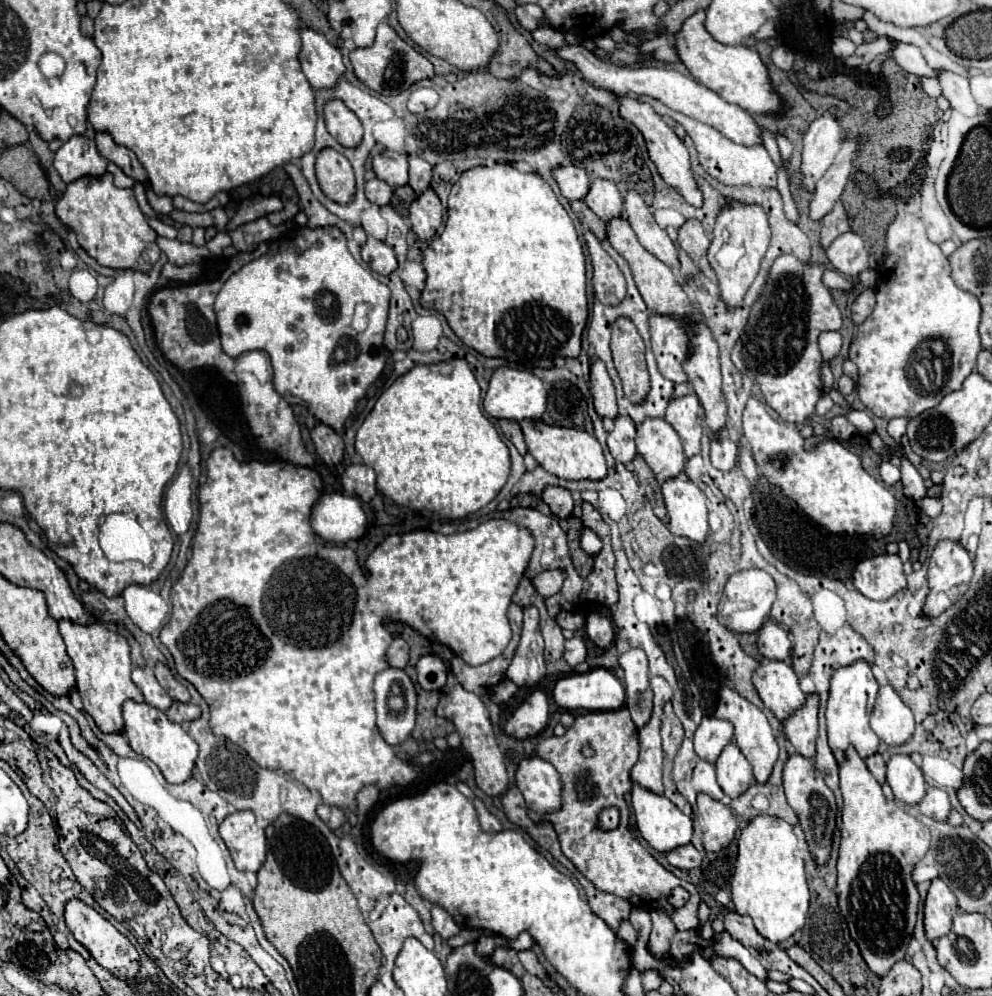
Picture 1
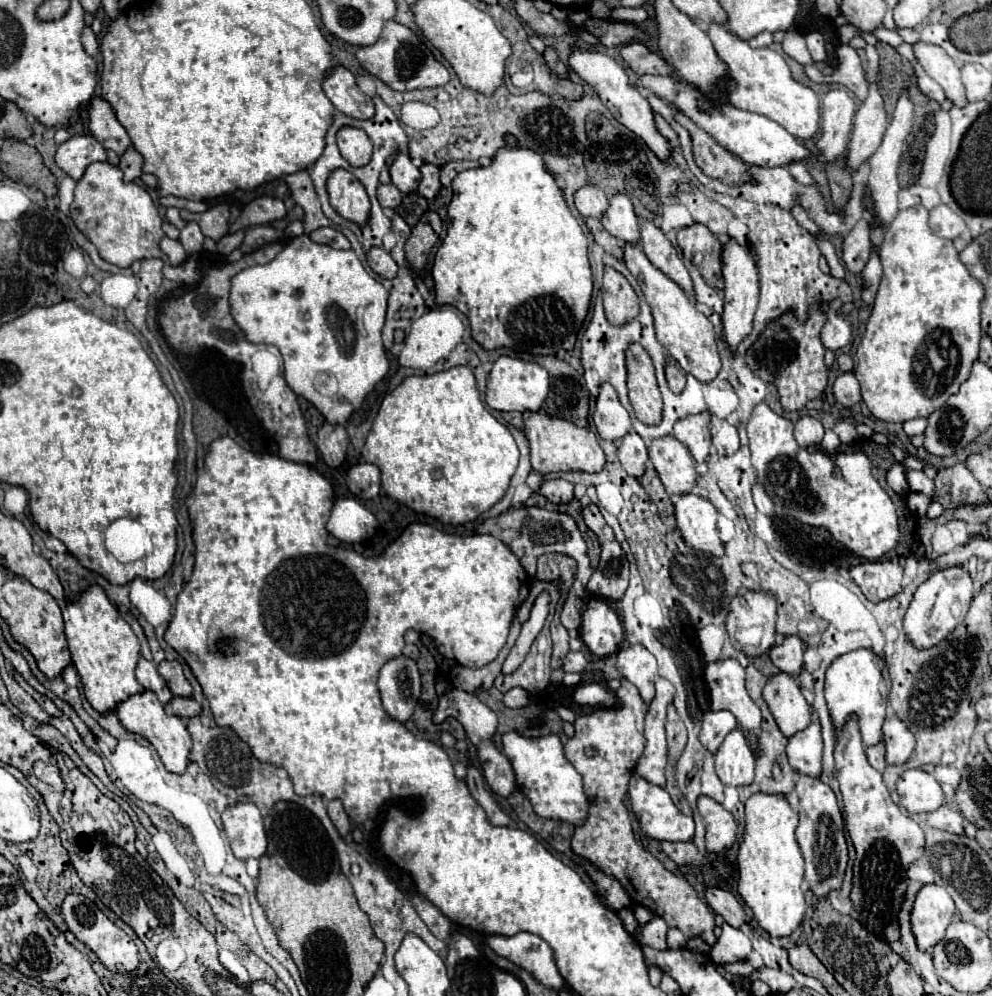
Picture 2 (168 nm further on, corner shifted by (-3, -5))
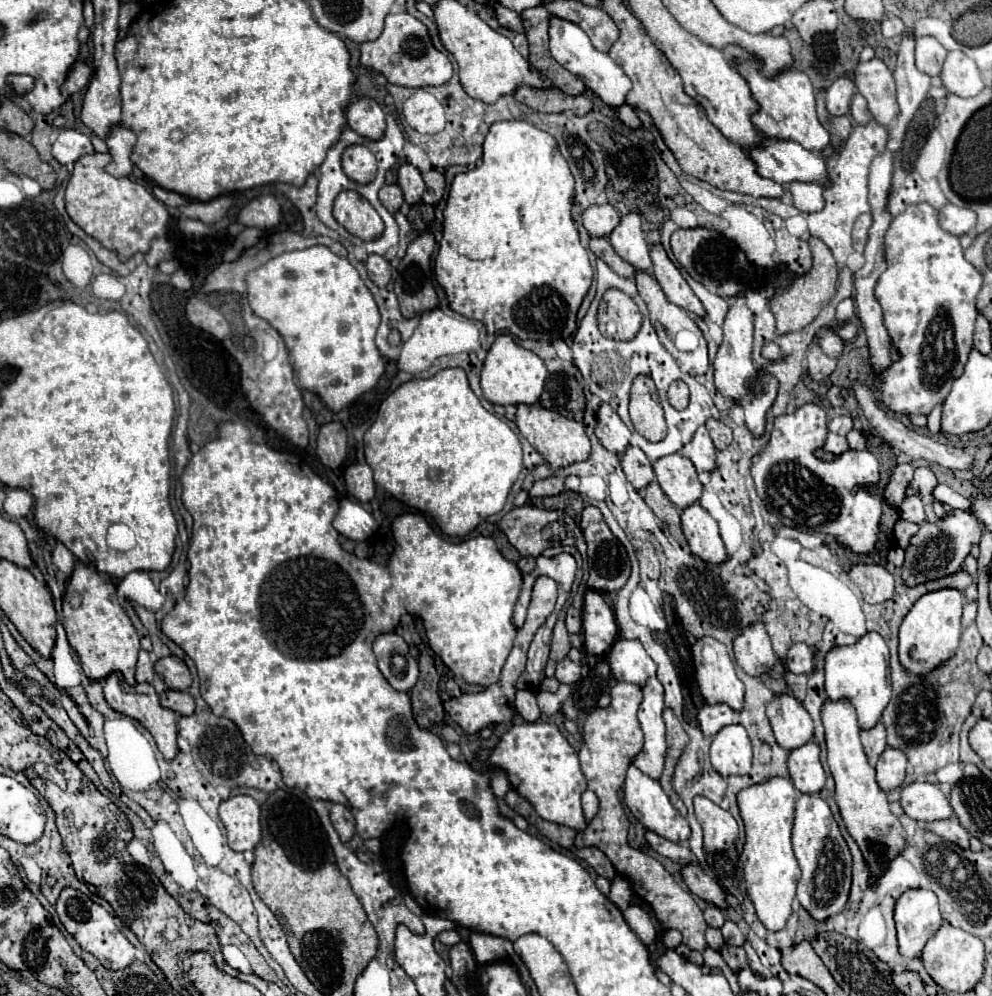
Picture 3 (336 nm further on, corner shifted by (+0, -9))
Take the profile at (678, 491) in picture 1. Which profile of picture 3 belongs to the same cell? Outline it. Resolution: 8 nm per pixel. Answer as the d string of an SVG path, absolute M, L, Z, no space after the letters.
M698 503L682 509L682 531L692 553L700 559L708 563L722 563L726 559L726 549L718 533L718 523Z

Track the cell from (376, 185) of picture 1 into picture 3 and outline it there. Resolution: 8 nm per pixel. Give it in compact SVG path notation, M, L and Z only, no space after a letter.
M384 185L384 187L380 189L380 201L382 201L382 205L394 215L394 213L400 209L402 201L404 201L400 187L398 187L398 185Z

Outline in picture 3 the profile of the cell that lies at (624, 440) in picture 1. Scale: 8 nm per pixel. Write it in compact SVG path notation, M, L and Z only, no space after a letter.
M636 445L628 447L626 453L622 455L622 471L634 489L642 489L654 479L650 459L646 459L644 451Z

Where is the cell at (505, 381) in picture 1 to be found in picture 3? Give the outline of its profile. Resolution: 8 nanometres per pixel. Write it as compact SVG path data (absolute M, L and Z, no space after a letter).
M498 335L492 347L488 349L484 367L482 367L482 391L484 399L490 401L492 405L534 405L542 391L544 391L544 381L548 377L548 369L544 367L542 359L534 355L532 351L522 349L520 345L514 343L510 335Z

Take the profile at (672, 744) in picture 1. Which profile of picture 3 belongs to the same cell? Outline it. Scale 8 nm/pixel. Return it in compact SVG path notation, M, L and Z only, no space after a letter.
M664 709L664 723L666 723L666 741L668 741L668 753L666 753L666 767L664 767L664 773L660 777L660 785L662 789L666 791L666 795L670 797L670 803L682 813L686 815L686 807L684 803L680 801L680 797L676 795L676 791L672 789L672 773L674 773L674 767L676 767L676 761L678 757L682 755L686 743L688 743L688 735L686 731L682 729L682 725L678 723L676 715L672 709Z

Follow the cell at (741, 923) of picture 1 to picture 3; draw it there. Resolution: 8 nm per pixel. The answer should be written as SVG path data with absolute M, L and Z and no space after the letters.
M686 865L682 869L682 877L688 885L688 889L698 895L700 899L720 907L720 909L726 909L728 903L726 903L726 893L724 889L716 883L716 879L712 879L710 875L706 875L698 865Z

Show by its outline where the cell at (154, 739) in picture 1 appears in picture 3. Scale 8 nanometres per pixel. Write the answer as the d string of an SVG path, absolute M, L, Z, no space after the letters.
M114 673L110 677L104 679L104 697L108 701L108 705L122 713L122 715L128 715L136 721L140 721L154 737L156 741L156 747L160 749L160 753L164 755L166 761L172 761L176 755L178 755L178 743L176 743L176 737L178 737L178 715L170 709L164 709L158 701L158 695L154 691L154 687L150 687L150 683L138 683L136 687L130 687L122 675Z

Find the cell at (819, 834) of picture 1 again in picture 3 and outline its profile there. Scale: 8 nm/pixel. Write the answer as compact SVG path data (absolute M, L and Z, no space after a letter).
M802 793L796 801L796 819L792 829L792 845L802 877L798 881L798 901L800 905L818 921L824 921L838 911L842 911L850 893L850 867L852 857L846 841L840 835L838 823L820 795Z

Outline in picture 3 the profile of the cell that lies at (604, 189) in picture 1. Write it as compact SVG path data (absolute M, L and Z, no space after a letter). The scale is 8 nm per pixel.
M628 213L620 217L618 227L610 233L610 243L618 251L622 259L626 259L636 269L648 271L652 267L648 255L648 241L642 231L642 217L640 213Z

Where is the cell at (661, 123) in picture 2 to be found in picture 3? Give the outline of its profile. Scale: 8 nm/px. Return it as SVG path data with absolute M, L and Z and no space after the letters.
M622 105L622 107L618 109L618 117L620 117L620 121L622 121L626 127L630 127L630 129L644 127L644 123L642 123L642 121L638 119L638 115L636 115L636 109L630 107L630 105Z

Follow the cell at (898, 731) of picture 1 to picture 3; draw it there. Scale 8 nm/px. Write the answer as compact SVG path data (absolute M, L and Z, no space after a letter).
M886 747L876 765L876 779L884 791L896 789L902 785L906 775L906 755L896 747Z

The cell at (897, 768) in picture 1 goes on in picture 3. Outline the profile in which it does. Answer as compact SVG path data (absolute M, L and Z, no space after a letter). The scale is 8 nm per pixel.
M914 781L902 787L900 805L904 813L916 821L948 819L952 815L952 807L940 787L928 781Z

